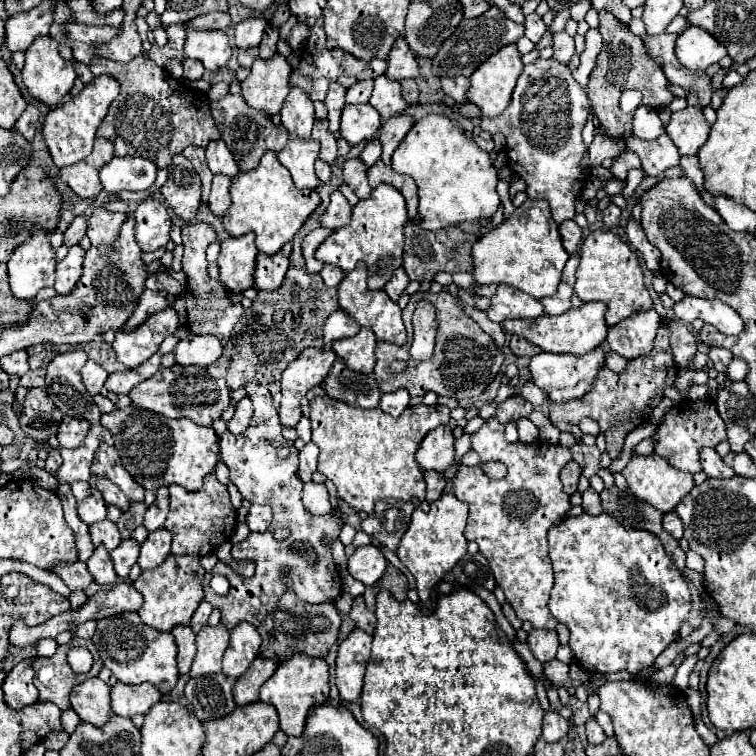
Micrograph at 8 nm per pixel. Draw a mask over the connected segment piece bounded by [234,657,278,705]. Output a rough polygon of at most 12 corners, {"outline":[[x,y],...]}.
{"outline":[[256,657],[234,685],[236,705],[258,701],[258,689],[276,671],[272,659]]}

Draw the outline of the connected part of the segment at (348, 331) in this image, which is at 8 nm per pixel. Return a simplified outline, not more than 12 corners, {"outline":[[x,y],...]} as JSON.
{"outline":[[342,309],[324,323],[324,343],[354,337],[360,325]]}

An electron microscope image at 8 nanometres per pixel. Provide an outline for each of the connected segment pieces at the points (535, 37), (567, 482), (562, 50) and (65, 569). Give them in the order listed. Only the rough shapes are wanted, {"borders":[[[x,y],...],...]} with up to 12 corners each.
{"borders":[[[526,15],[526,37],[534,45],[546,31],[542,17]],[[576,461],[560,471],[564,491],[572,495],[578,489],[582,469]],[[566,31],[554,35],[554,57],[568,63],[576,49]],[[80,561],[58,567],[70,591],[84,591],[94,577]]]}

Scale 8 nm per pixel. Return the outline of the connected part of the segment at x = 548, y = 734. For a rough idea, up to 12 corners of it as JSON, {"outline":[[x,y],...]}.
{"outline":[[544,713],[544,739],[556,743],[568,735],[568,721]]}

